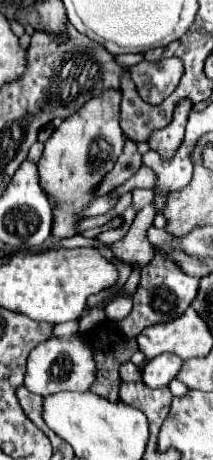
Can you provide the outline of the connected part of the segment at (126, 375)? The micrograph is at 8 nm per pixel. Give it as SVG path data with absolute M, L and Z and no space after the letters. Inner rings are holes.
M127 361L127 363L123 363L121 367L119 367L119 375L121 375L121 379L123 381L141 381L141 373L135 369L135 365L131 363L131 361Z

